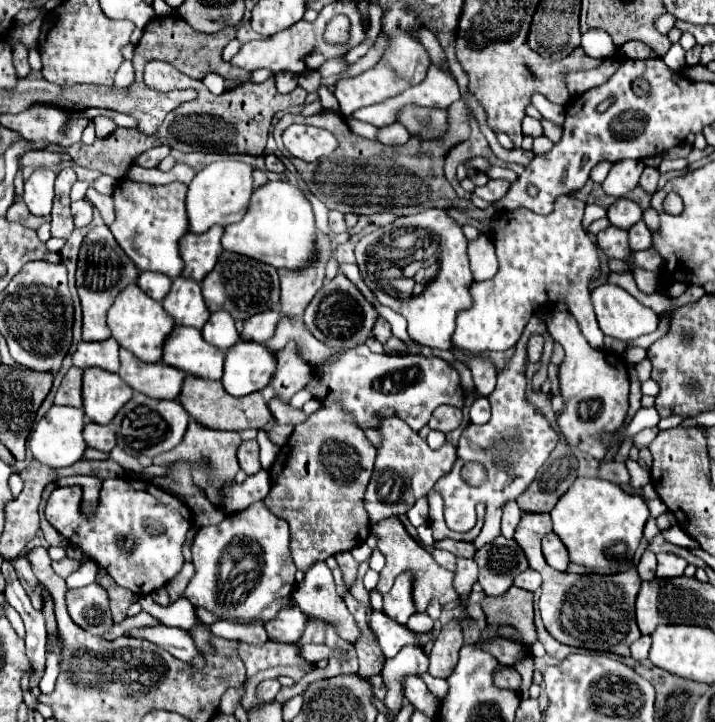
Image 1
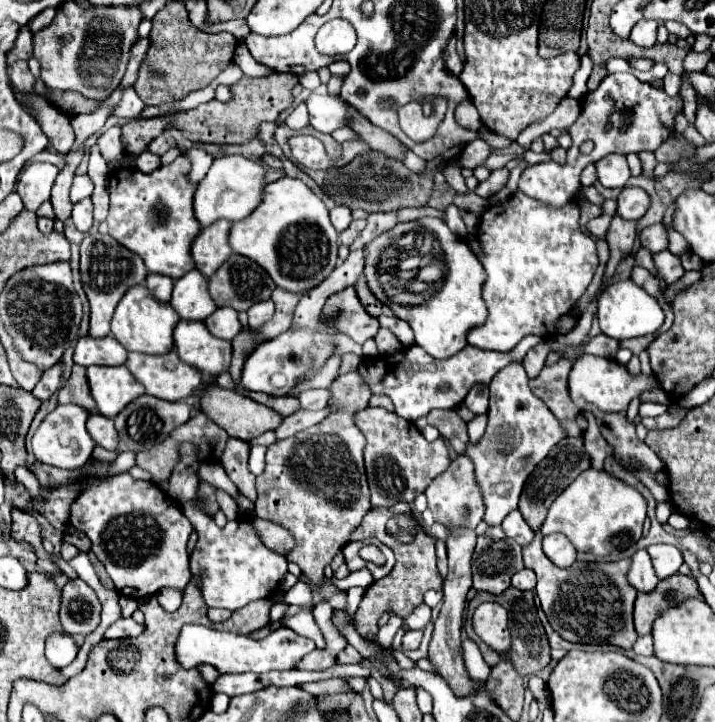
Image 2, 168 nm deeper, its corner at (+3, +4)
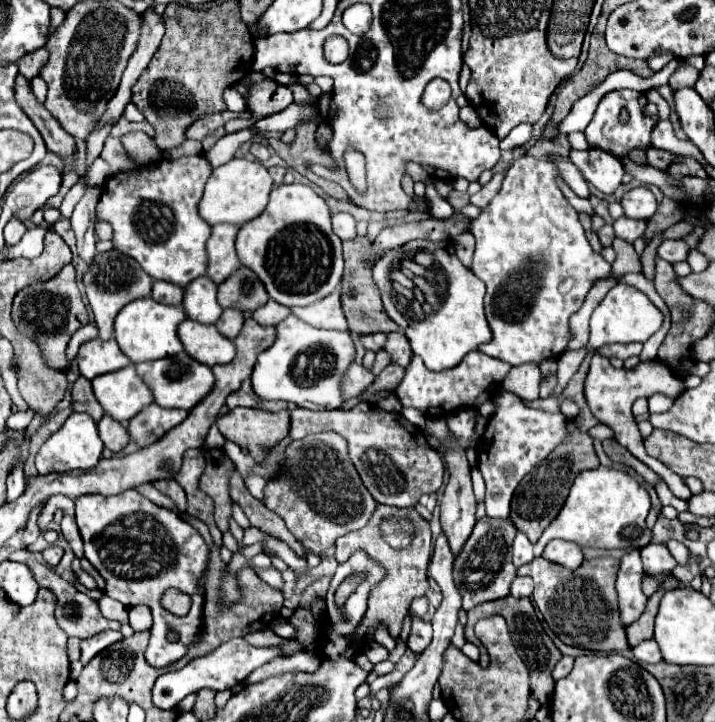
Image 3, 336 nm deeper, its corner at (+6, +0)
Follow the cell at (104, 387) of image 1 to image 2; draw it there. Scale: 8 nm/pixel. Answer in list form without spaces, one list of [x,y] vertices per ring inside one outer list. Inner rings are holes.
[[[92,365],[86,369],[90,393],[96,401],[96,411],[104,417],[116,417],[128,401],[142,395],[142,385],[132,377],[132,373],[122,367],[98,367]]]

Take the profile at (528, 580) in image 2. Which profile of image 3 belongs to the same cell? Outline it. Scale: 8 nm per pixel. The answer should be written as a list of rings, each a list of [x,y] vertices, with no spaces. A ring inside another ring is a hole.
[[[517,577],[511,583],[513,597],[531,597],[531,593],[533,593],[533,581],[529,577]]]

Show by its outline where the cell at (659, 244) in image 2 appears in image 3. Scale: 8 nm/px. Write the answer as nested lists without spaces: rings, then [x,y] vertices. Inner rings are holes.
[[[663,241],[661,247],[657,249],[657,255],[669,263],[679,263],[679,261],[687,261],[689,251],[691,249],[685,241]]]

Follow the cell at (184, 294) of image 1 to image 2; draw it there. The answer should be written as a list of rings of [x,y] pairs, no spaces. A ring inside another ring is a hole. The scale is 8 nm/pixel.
[[[196,269],[174,281],[170,305],[182,319],[204,321],[210,313],[214,313],[216,305],[208,295],[206,281],[208,279],[202,277],[202,273],[198,273]]]

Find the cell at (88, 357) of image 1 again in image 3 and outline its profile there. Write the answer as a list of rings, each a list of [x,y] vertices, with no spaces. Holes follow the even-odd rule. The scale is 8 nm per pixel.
[[[93,339],[93,341],[87,341],[87,345],[81,345],[77,355],[77,365],[81,375],[91,381],[99,375],[123,369],[125,365],[129,365],[129,359],[127,355],[121,353],[115,339],[109,339],[109,341]]]

